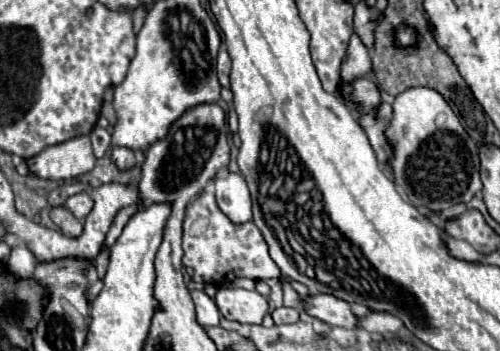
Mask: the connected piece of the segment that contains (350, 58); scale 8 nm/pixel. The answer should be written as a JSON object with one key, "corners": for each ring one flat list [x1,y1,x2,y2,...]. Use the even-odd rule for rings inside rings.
{"corners":[[353,34,351,42,349,42,349,48,347,48,347,54,343,58,343,64,341,64,341,80,351,84,357,78,367,76,369,72,371,72,369,50,363,46,359,36]]}

